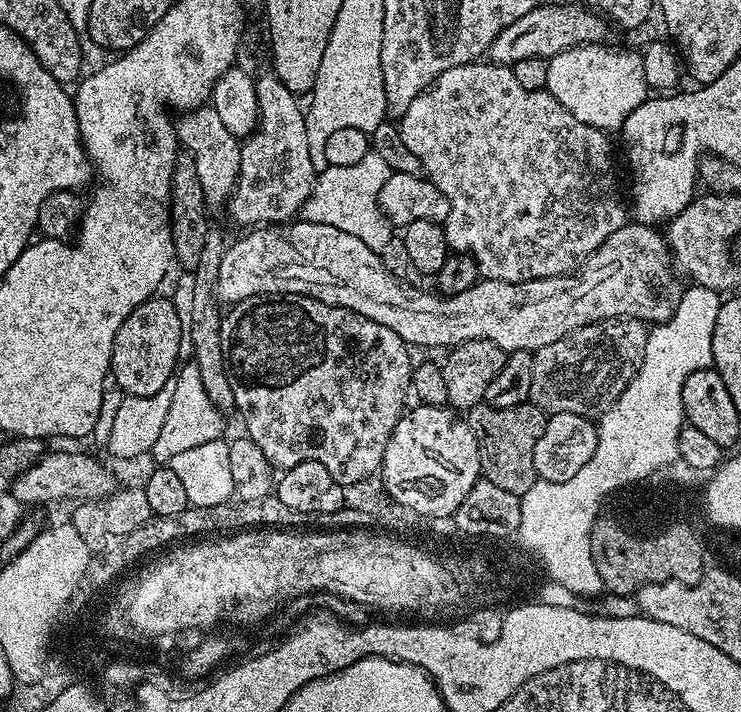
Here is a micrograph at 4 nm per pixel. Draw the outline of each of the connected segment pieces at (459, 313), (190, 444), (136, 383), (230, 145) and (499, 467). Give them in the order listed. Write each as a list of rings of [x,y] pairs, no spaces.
[[[296,218],[291,223],[256,226],[245,232],[248,233],[241,240],[236,240],[233,244],[231,241],[225,247],[222,266],[218,266],[216,299],[221,305],[231,306],[243,300],[257,298],[313,296],[330,306],[362,314],[362,318],[370,318],[370,322],[378,322],[378,326],[394,330],[394,334],[398,334],[398,338],[402,338],[405,344],[417,344],[420,348],[448,350],[462,342],[489,340],[507,353],[533,353],[542,346],[550,346],[550,342],[558,342],[558,338],[570,334],[573,328],[597,324],[615,316],[638,318],[652,326],[660,324],[672,317],[682,291],[681,285],[676,285],[677,277],[674,275],[674,265],[665,237],[661,233],[659,236],[656,233],[659,231],[650,224],[629,222],[614,230],[614,234],[610,234],[610,238],[606,238],[606,242],[602,242],[602,246],[598,246],[598,250],[579,265],[580,272],[578,268],[563,276],[538,278],[517,284],[481,278],[474,286],[470,286],[470,290],[462,290],[462,294],[453,296],[431,296],[428,290],[409,291],[399,280],[393,278],[390,270],[386,270],[379,252],[370,250],[370,246],[366,246],[366,242],[359,238],[354,238],[354,234],[338,230],[338,226],[326,226],[316,220]]]
[[[188,362],[188,365],[181,367],[174,376],[174,398],[170,402],[170,411],[166,414],[166,422],[162,425],[162,434],[158,434],[158,442],[154,442],[150,453],[151,459],[156,459],[155,463],[160,466],[167,465],[169,460],[177,457],[178,454],[185,453],[186,450],[193,449],[194,446],[205,445],[206,442],[214,442],[221,439],[225,434],[224,420],[225,413],[221,412],[216,403],[208,397],[206,386],[198,374],[198,366],[195,362]]]
[[[157,294],[142,302],[142,306],[134,309],[130,318],[118,326],[118,334],[114,334],[110,376],[113,381],[116,379],[124,396],[158,394],[177,371],[176,359],[180,356],[180,339],[183,341],[186,336],[186,324],[182,312],[162,297]]]
[[[211,106],[193,108],[185,111],[176,124],[176,139],[179,147],[189,152],[198,166],[198,178],[202,181],[202,190],[206,194],[206,206],[210,210],[223,209],[238,182],[240,173],[241,141],[226,125],[218,119],[218,110]]]
[[[531,402],[505,408],[483,403],[467,409],[466,419],[480,447],[483,479],[502,486],[502,490],[510,490],[510,494],[524,496],[530,486],[538,483],[534,470],[534,445],[538,438],[542,438],[542,430],[546,430],[546,413]]]

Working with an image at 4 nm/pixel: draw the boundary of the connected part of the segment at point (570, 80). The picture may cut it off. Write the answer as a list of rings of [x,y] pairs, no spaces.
[[[608,42],[583,44],[551,57],[546,70],[546,90],[551,96],[558,98],[558,102],[562,102],[562,106],[566,106],[566,110],[570,110],[574,118],[578,118],[578,122],[586,122],[590,126],[605,130],[620,130],[623,129],[626,118],[630,118],[630,114],[634,114],[634,110],[638,110],[638,106],[642,106],[642,102],[649,99],[650,89],[646,82],[646,70],[642,70],[640,52],[631,52],[628,48],[611,48],[610,45]]]

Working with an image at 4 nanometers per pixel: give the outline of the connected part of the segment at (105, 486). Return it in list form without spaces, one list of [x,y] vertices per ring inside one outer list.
[[[45,451],[41,458],[30,470],[23,472],[13,482],[10,489],[14,498],[18,498],[21,506],[28,504],[56,504],[59,500],[83,502],[106,498],[118,487],[116,476],[100,460],[87,456],[84,452],[52,452]]]

